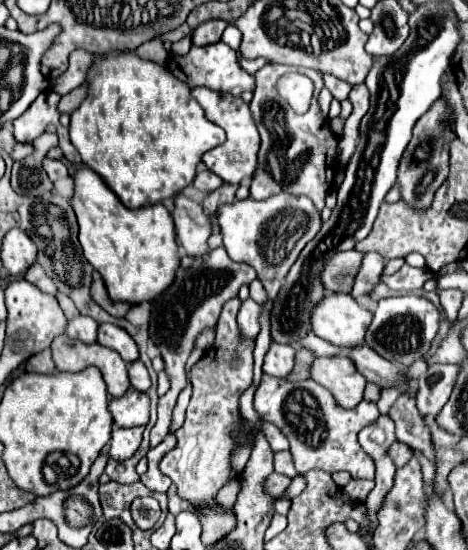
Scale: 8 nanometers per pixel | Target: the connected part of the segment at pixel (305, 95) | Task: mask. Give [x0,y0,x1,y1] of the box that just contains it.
[278,73,312,113]

